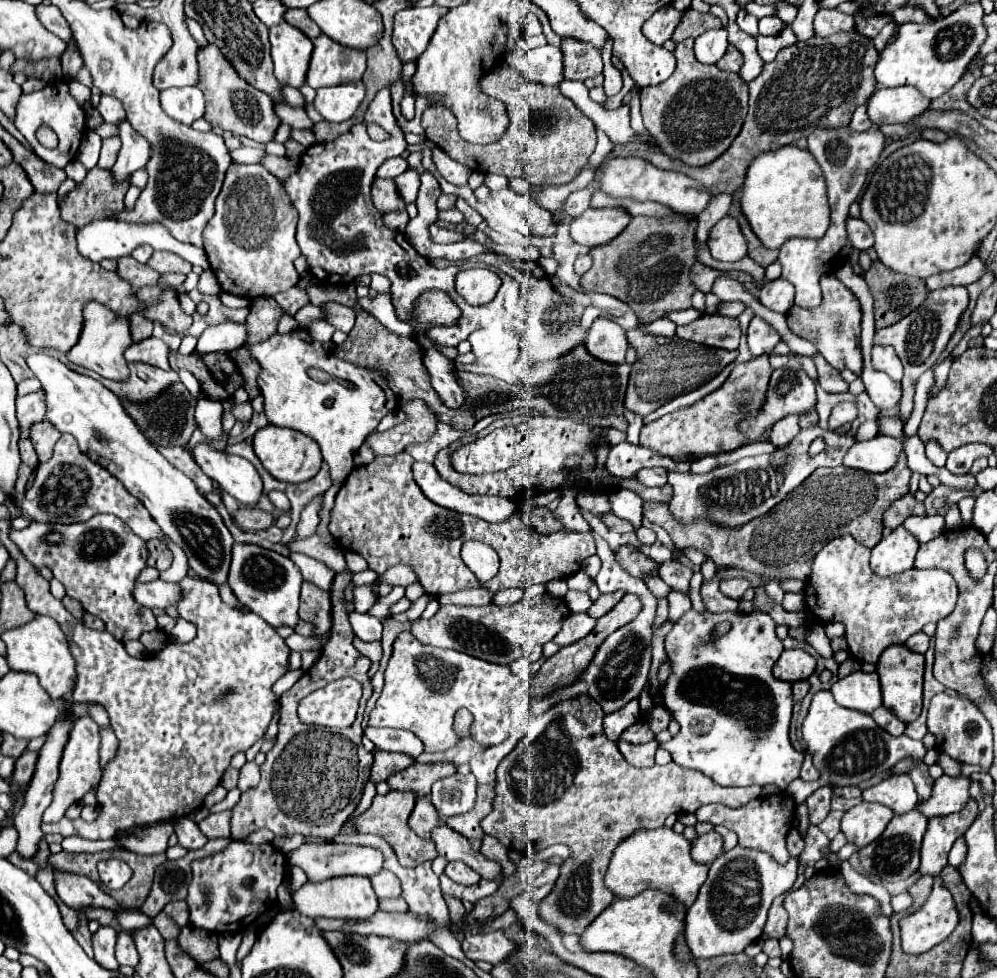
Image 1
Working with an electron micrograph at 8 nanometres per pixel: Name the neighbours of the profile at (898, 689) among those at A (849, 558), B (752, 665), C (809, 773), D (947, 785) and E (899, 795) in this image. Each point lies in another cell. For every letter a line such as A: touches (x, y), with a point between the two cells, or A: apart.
A: touches (887, 647)
B: apart
C: apart
D: apart
E: apart

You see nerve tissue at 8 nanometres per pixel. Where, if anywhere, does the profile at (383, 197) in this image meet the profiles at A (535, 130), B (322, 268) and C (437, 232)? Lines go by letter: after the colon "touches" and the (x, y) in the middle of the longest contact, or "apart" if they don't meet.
A: apart
B: touches (371, 197)
C: apart

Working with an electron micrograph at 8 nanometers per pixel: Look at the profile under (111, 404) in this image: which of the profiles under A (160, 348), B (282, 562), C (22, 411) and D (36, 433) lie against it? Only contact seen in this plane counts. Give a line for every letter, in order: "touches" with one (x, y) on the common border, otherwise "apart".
A: apart
B: touches (230, 561)
C: touches (45, 402)
D: touches (54, 425)

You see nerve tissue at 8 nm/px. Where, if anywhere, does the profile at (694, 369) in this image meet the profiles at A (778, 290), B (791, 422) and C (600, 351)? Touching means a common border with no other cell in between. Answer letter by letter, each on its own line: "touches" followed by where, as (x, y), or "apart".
A: apart
B: apart
C: touches (626, 338)

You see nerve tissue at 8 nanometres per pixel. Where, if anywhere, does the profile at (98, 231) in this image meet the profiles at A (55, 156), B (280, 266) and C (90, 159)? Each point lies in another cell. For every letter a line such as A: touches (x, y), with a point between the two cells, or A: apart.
A: apart
B: touches (207, 258)
C: apart

